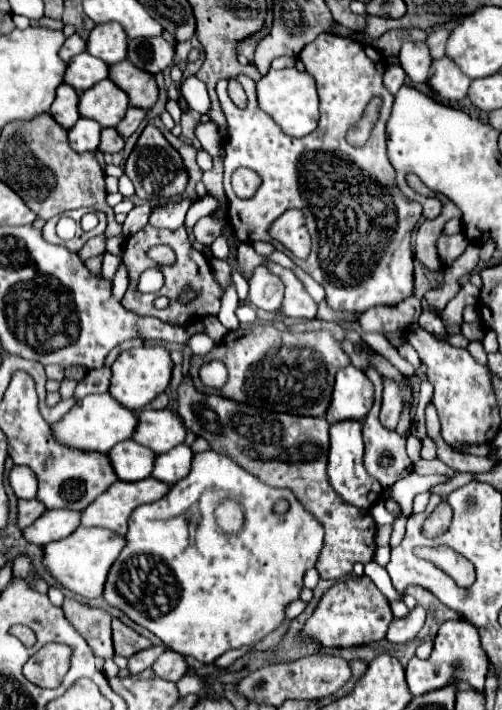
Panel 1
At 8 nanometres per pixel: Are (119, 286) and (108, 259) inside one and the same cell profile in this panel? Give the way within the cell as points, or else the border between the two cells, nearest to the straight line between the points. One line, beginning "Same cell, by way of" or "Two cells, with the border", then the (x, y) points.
Two cells, with the border (112, 281), (122, 261)

